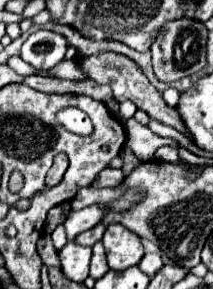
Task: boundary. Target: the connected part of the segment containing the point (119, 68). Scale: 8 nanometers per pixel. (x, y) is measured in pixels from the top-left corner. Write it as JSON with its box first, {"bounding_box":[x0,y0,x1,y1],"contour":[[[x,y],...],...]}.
{"bounding_box":[75,52,189,136],"contour":[[[101,52],[101,54],[93,54],[93,56],[75,58],[75,62],[77,62],[77,66],[79,66],[91,80],[95,80],[97,84],[107,84],[107,86],[111,86],[113,96],[115,96],[119,102],[131,100],[137,108],[141,108],[143,112],[147,112],[151,120],[157,120],[157,122],[161,122],[161,124],[167,124],[167,126],[179,130],[179,132],[185,134],[185,136],[189,134],[189,132],[185,130],[187,126],[185,126],[185,122],[183,122],[183,118],[181,118],[177,106],[169,106],[169,104],[163,100],[161,92],[149,82],[149,78],[143,74],[143,70],[141,70],[129,56],[117,54],[117,52]]]}

